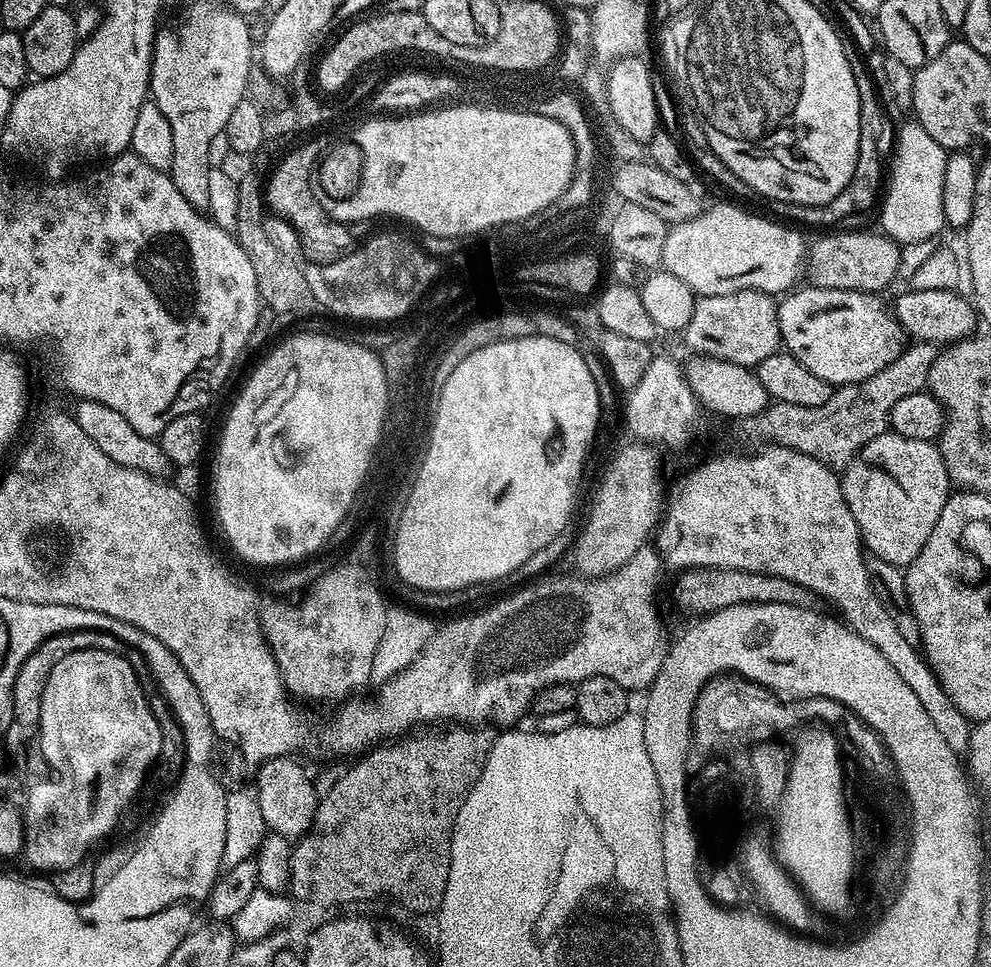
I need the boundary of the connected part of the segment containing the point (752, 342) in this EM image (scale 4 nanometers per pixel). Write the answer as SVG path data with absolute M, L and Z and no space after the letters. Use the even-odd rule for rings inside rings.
M753 288L734 294L699 297L694 306L694 314L690 314L690 322L684 327L682 339L696 351L693 353L697 357L725 360L743 368L755 369L756 365L762 362L762 358L770 358L770 354L781 351L782 348L777 301L769 293L759 292Z

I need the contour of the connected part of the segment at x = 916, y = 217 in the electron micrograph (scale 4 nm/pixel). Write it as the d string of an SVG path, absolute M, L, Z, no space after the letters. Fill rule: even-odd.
M918 122L899 125L894 136L896 157L890 160L890 175L886 180L886 191L882 196L884 209L880 212L880 224L884 235L892 237L901 245L916 244L928 240L945 227L942 206L943 172L946 170L946 149ZM888 188L888 193L887 192ZM885 195L885 196L884 196Z

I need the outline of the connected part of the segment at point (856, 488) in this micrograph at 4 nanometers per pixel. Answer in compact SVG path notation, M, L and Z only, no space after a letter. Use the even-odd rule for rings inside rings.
M865 448L856 455L847 468L843 469L842 483L844 497L850 506L850 514L854 514L854 522L858 522L860 539L863 540L865 549L877 560L885 560L897 566L909 565L910 558L914 558L914 554L919 554L922 550L922 542L930 538L930 530L934 530L934 522L938 522L944 507L932 508L934 502L930 498L928 488L906 488L892 474L892 468L868 460Z

